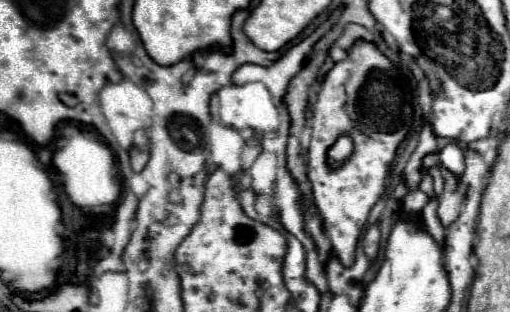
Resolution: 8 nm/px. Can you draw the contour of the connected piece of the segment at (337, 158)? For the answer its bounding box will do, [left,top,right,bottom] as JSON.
[328,136,352,166]

